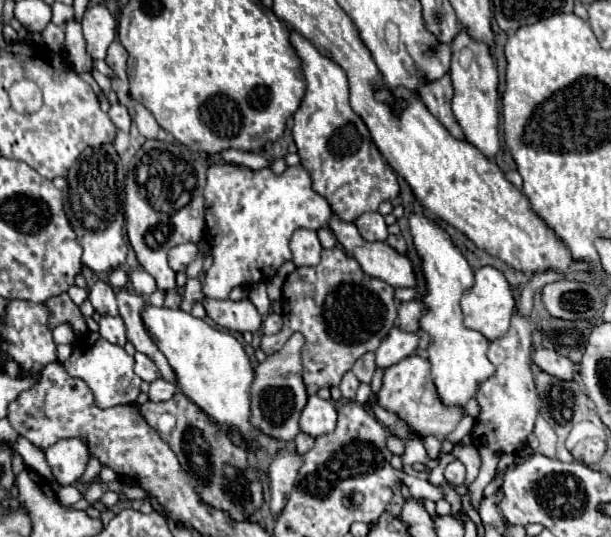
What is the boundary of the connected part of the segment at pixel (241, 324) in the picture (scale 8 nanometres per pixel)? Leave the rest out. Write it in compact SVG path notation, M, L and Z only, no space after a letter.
M203 298L201 302L207 314L223 328L231 332L255 332L261 326L261 314L249 300L231 302L231 300L213 300Z

